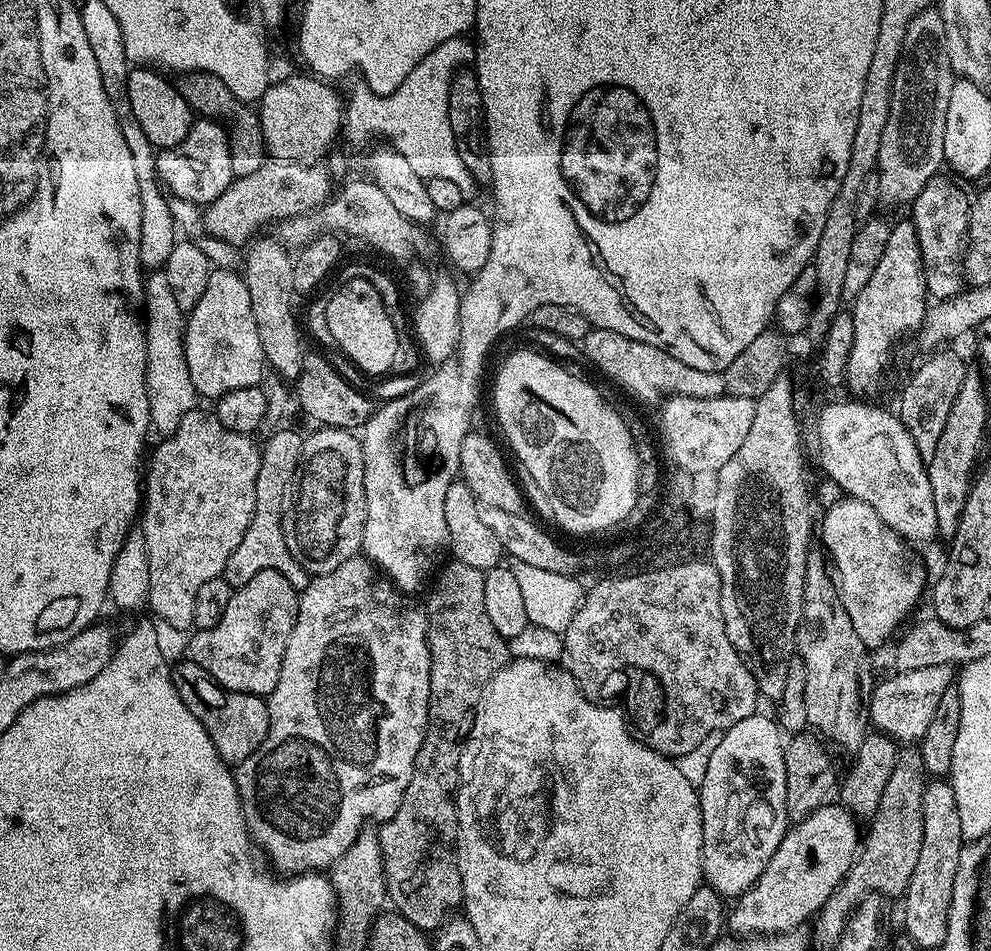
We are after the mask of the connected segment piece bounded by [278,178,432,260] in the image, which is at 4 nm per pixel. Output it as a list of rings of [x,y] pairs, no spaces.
[[[363,179],[350,181],[341,192],[339,189],[327,204],[323,204],[315,212],[283,221],[279,225],[279,242],[289,249],[299,250],[313,239],[314,234],[339,234],[344,238],[353,236],[392,260],[404,260],[408,252],[417,252],[420,255],[417,257],[424,258],[422,256],[432,248],[427,234],[424,233],[427,231],[421,225],[398,214],[398,210],[387,200],[386,194],[382,194],[382,190],[378,190],[378,186],[371,179]]]

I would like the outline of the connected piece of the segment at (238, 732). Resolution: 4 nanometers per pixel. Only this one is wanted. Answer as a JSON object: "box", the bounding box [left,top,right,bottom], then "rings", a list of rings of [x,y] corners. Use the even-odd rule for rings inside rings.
{"box":[172,658,270,764],"rings":[[[187,658],[181,659],[172,668],[172,681],[190,714],[194,714],[194,718],[206,726],[206,734],[210,734],[210,742],[214,742],[225,764],[241,764],[250,758],[250,754],[254,754],[254,750],[258,750],[258,746],[262,746],[270,726],[268,701],[265,697],[227,692],[214,678],[210,678],[210,674],[206,674],[206,670],[202,670],[202,666]]]}

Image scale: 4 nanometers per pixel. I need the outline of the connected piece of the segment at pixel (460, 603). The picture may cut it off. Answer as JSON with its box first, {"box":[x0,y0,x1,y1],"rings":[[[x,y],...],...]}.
{"box":[378,558,510,934],"rings":[[[453,558],[448,562],[448,565],[445,563],[435,573],[431,581],[432,593],[428,596],[428,604],[426,603],[430,654],[430,698],[426,734],[422,738],[412,777],[394,818],[383,821],[378,828],[391,907],[401,912],[410,922],[414,922],[414,926],[429,934],[435,933],[449,913],[461,907],[464,898],[460,867],[456,861],[458,829],[455,795],[458,791],[456,783],[460,780],[460,743],[473,731],[478,702],[483,700],[492,675],[510,659],[508,641],[498,634],[498,630],[494,630],[490,617],[486,615],[485,571]]]}

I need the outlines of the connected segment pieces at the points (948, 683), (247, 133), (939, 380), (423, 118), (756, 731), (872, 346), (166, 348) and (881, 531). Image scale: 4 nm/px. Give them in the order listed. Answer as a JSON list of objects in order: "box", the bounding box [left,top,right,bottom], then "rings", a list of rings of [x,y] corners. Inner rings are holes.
[{"box":[868,663,956,744],"rings":[[[942,663],[912,671],[897,671],[895,675],[873,687],[868,702],[868,717],[879,733],[896,742],[912,744],[919,741],[930,726],[939,699],[955,683],[956,670],[953,665]]]},{"box":[178,72,266,178],"rings":[[[194,72],[183,77],[178,87],[186,102],[192,107],[193,113],[201,117],[222,122],[225,132],[228,134],[228,145],[230,146],[230,170],[233,177],[239,178],[246,174],[254,174],[263,166],[266,159],[266,149],[262,138],[260,117],[255,111],[252,112],[247,103],[241,102],[230,94],[228,87],[218,78],[214,78],[205,72]]]},{"box":[898,350,966,461],"rings":[[[944,350],[933,351],[929,355],[933,356],[925,364],[917,366],[916,373],[905,382],[904,389],[900,392],[900,408],[898,407],[900,421],[906,426],[910,438],[914,440],[914,446],[918,448],[918,454],[924,461],[930,459],[934,454],[934,450],[938,447],[938,438],[942,438],[942,429],[946,426],[946,418],[950,414],[950,406],[954,404],[954,398],[962,386],[966,371],[966,365],[960,361],[956,353],[940,351]]]},{"box":[342,42,476,202],"rings":[[[449,42],[438,46],[431,54],[431,58],[423,60],[389,96],[379,96],[370,90],[370,86],[363,82],[356,82],[352,93],[346,96],[346,111],[342,121],[342,132],[348,135],[352,144],[364,144],[371,136],[385,136],[387,143],[395,148],[406,162],[410,162],[414,174],[418,174],[427,182],[430,178],[450,178],[462,190],[465,201],[472,202],[476,196],[476,180],[468,169],[469,161],[456,148],[456,139],[448,121],[448,87],[452,84],[453,70],[459,69],[460,56],[469,55],[470,48],[464,42]]]},{"box":[698,714,790,898],"rings":[[[757,714],[742,718],[722,733],[714,754],[710,754],[710,766],[706,766],[706,778],[698,786],[700,817],[702,818],[702,870],[706,884],[721,898],[738,898],[755,884],[762,870],[774,858],[774,850],[788,833],[790,821],[786,810],[786,771],[783,762],[785,741],[780,741],[782,729],[771,715]]]},{"box":[846,218,930,398],"rings":[[[904,218],[901,224],[892,224],[892,233],[886,242],[886,251],[870,282],[851,301],[850,315],[854,322],[854,346],[850,346],[850,358],[846,373],[846,388],[856,398],[872,398],[880,388],[880,379],[892,360],[892,347],[907,332],[919,333],[924,315],[930,307],[926,278],[923,274],[922,251],[918,234],[911,219]]]},{"box":[143,270,198,437],"rings":[[[156,270],[147,277],[144,290],[143,315],[146,317],[146,335],[148,337],[148,369],[146,370],[146,386],[148,387],[148,405],[150,406],[150,424],[160,431],[161,437],[170,435],[182,422],[187,412],[197,407],[198,393],[190,382],[190,370],[186,366],[184,346],[182,343],[182,313],[178,302],[174,302],[174,294],[170,290],[170,282],[163,270]]]},{"box":[818,498,925,650],"rings":[[[843,498],[836,505],[827,508],[823,515],[824,521],[821,524],[819,521],[818,524],[818,540],[824,543],[823,551],[834,569],[840,605],[846,610],[858,638],[862,638],[862,642],[869,650],[876,650],[876,647],[887,638],[888,631],[895,626],[896,619],[903,612],[910,611],[919,602],[923,592],[925,595],[924,568],[912,557],[912,552],[908,549],[911,547],[893,528],[886,526],[882,518],[878,518],[878,514],[874,514],[874,510],[866,506],[866,502]]]}]

